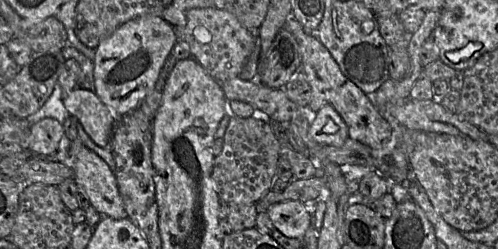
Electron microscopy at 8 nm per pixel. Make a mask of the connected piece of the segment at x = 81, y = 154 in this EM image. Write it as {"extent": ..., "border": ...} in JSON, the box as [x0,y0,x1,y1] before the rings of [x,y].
{"extent":[69,139,128,219],"border":[[[75,139],[69,144],[69,162],[74,170],[74,178],[78,186],[85,191],[92,206],[102,216],[109,216],[114,219],[128,217],[116,176],[101,157],[87,148],[79,139]]]}

